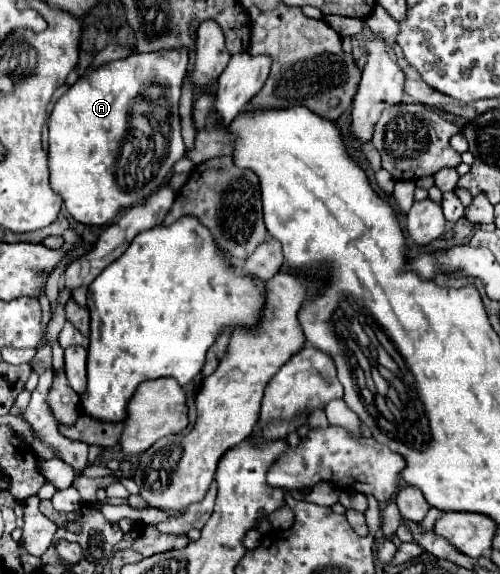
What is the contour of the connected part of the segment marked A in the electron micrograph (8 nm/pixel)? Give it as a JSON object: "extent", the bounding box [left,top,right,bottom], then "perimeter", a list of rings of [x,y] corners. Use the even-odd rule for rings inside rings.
{"extent":[48,50,188,226],"perimeter":[[[186,50],[148,52],[148,54],[140,54],[140,58],[124,58],[124,60],[116,60],[116,62],[106,62],[102,66],[96,66],[96,70],[92,70],[92,74],[78,78],[58,98],[54,112],[50,116],[50,122],[48,122],[48,126],[50,126],[50,152],[48,152],[48,156],[50,156],[50,184],[62,196],[66,210],[70,212],[70,216],[74,220],[88,224],[88,226],[104,226],[104,224],[112,222],[118,214],[122,214],[126,208],[144,202],[152,192],[156,192],[166,182],[166,176],[170,176],[174,162],[178,162],[186,154],[186,148],[184,148],[184,142],[182,142],[182,136],[180,136],[180,114],[178,114],[178,100],[180,100],[182,80],[186,76],[186,66],[188,66]],[[152,86],[162,86],[162,98],[156,98],[160,92],[152,90]]]}

